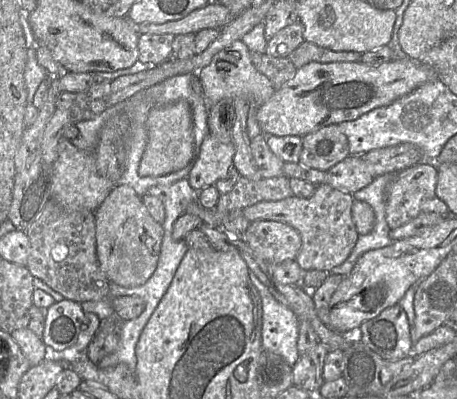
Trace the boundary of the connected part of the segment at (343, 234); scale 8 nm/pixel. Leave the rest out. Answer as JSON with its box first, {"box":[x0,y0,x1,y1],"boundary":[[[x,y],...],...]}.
{"box":[240,184,359,272],"boundary":[[[328,184],[316,186],[310,198],[292,196],[278,201],[263,201],[240,210],[249,223],[270,220],[293,227],[301,237],[301,248],[295,258],[304,270],[330,272],[340,265],[352,252],[359,233],[352,219],[352,194],[338,190]]]}

